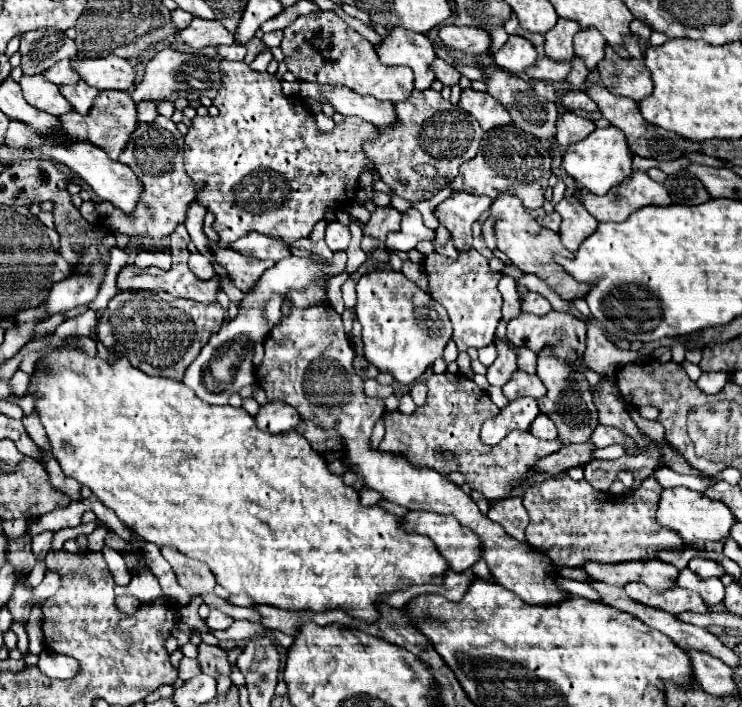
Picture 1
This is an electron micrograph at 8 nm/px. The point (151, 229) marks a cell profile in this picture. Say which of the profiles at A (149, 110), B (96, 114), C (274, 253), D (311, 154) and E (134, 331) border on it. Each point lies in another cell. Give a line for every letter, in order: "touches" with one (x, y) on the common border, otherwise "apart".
A: touches (150, 122)
B: touches (129, 141)
C: apart
D: touches (186, 172)
E: apart

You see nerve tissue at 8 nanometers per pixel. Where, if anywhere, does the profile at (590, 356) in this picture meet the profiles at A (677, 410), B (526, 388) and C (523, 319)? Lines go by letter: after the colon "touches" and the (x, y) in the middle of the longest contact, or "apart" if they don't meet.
A: touches (622, 366)
B: apart
C: touches (585, 341)

